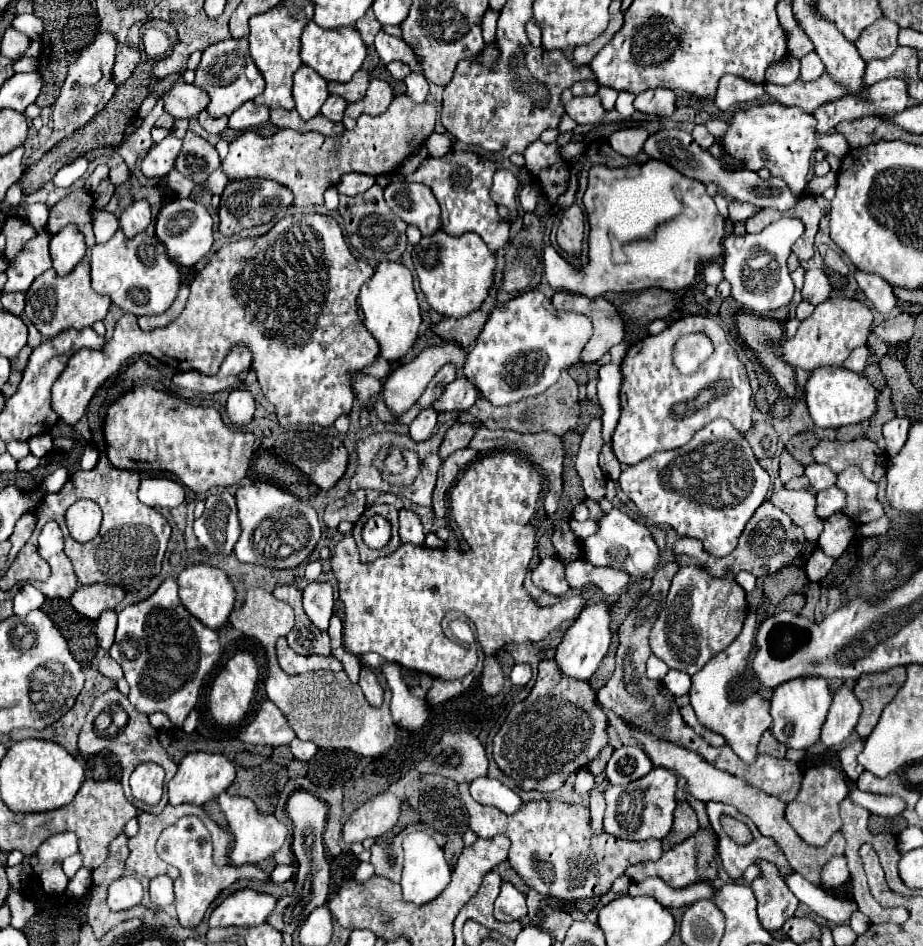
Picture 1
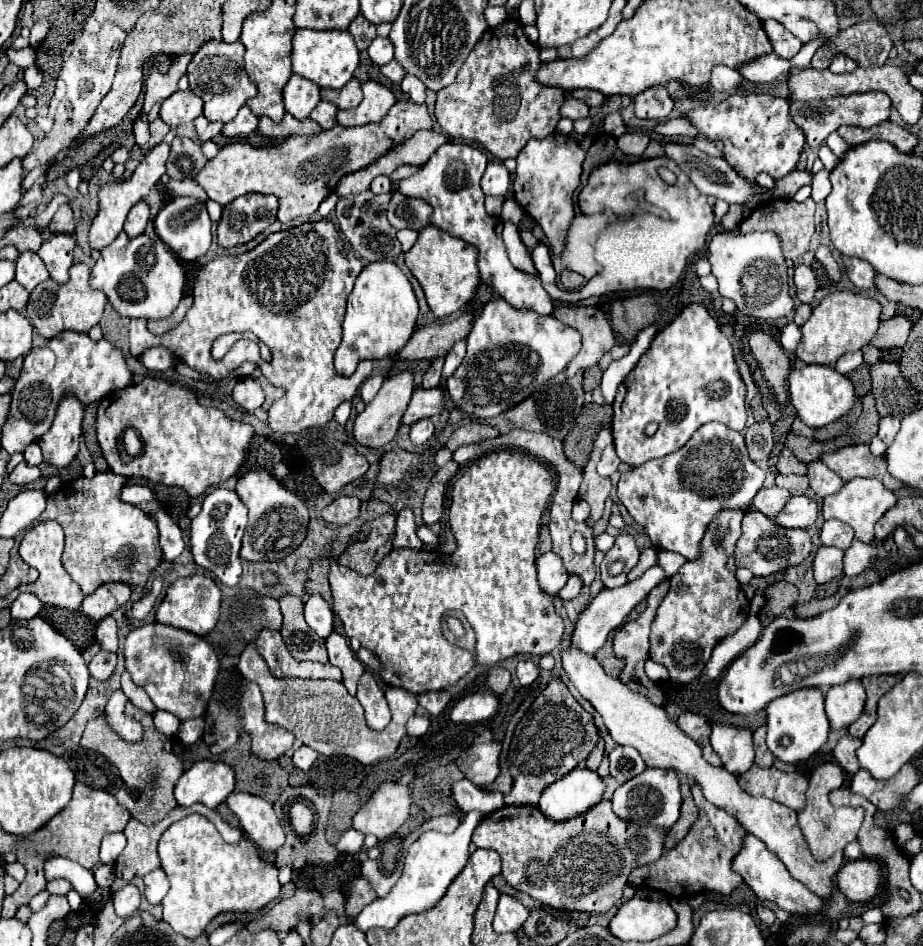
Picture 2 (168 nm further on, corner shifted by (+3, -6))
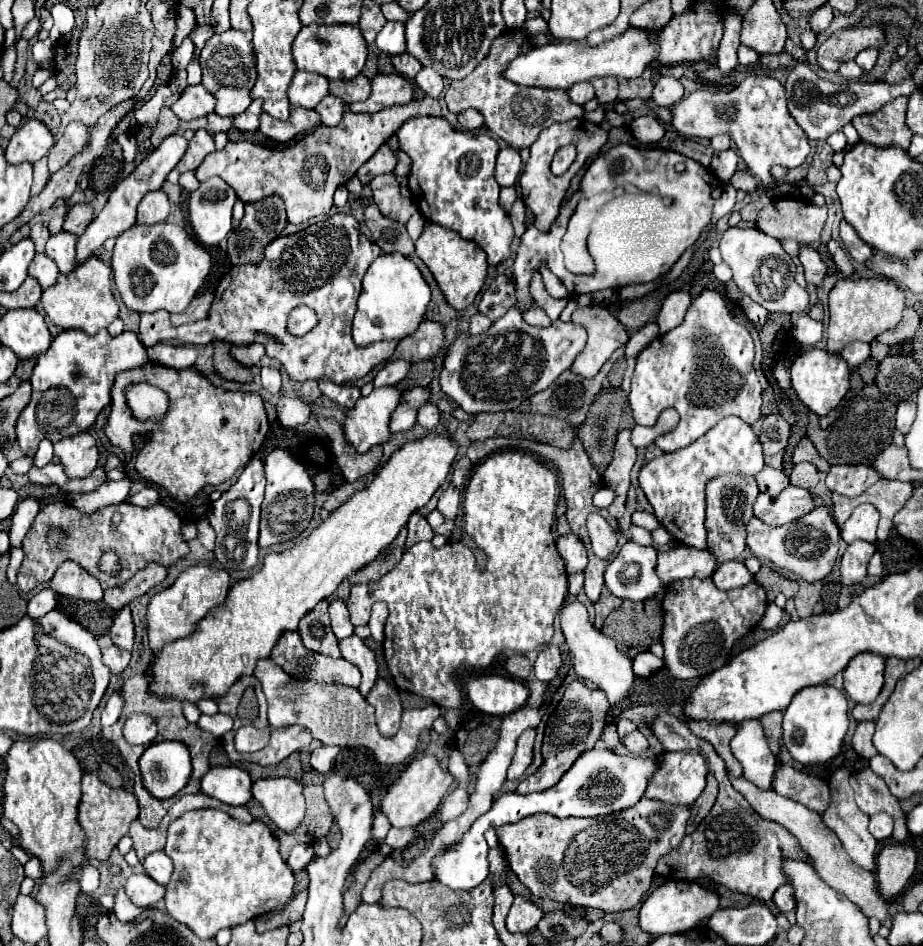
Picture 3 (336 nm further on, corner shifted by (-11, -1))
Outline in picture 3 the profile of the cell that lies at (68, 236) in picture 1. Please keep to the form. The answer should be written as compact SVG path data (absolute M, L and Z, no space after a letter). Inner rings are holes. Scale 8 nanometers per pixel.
M58 232L50 236L48 240L46 254L58 264L62 274L70 274L78 266L76 264L76 242L78 238L68 232Z

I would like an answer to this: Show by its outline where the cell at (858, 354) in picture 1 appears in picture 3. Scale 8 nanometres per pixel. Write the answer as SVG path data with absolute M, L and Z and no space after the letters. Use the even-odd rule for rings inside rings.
M852 342L850 346L846 346L840 356L848 362L848 366L860 366L862 362L866 362L870 358L870 344L864 342Z

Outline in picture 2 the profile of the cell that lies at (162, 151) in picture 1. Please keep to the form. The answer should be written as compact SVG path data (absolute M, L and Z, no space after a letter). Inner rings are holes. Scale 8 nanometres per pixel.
M160 143L148 155L144 155L144 159L140 161L140 165L136 167L136 171L132 173L130 179L118 181L118 183L108 183L108 185L100 187L100 191L98 191L98 211L96 211L94 219L92 219L92 225L88 229L88 241L86 241L90 249L98 249L100 251L106 245L110 245L114 237L118 237L118 233L122 231L122 225L124 225L124 219L126 219L128 211L138 201L142 201L150 193L150 189L160 181L160 177L166 173L168 153L170 153L170 145L168 143Z

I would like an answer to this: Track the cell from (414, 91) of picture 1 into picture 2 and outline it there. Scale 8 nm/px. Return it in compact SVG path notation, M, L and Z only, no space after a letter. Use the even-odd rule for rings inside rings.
M406 75L406 77L402 79L402 91L404 91L414 103L424 103L424 99L426 99L426 87L424 87L424 83L422 83L418 77Z

